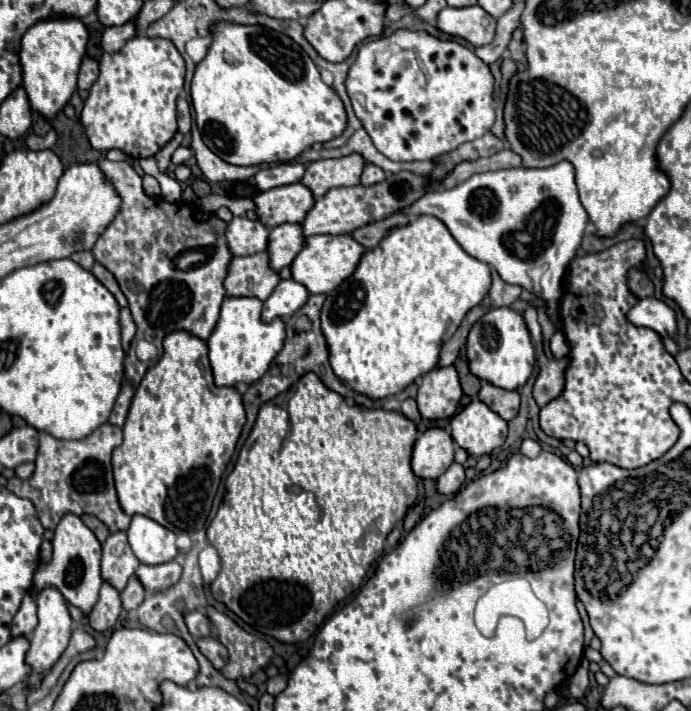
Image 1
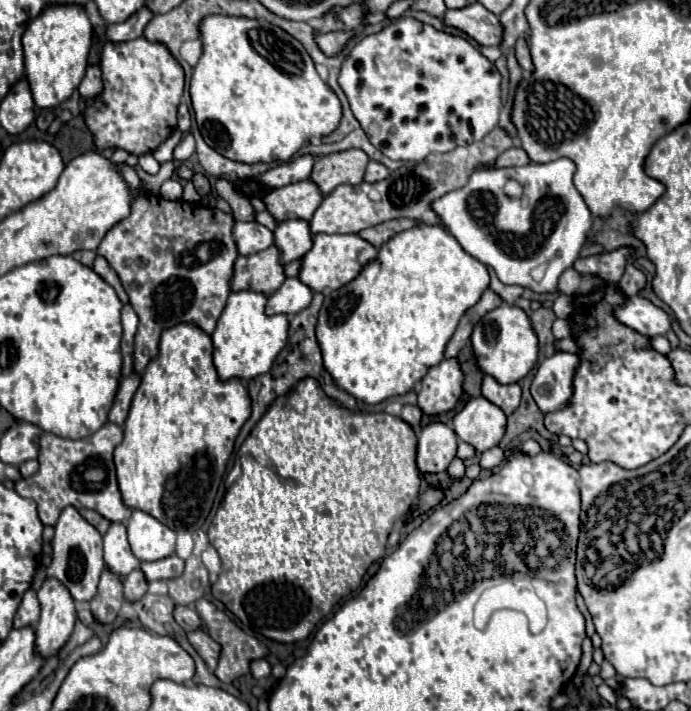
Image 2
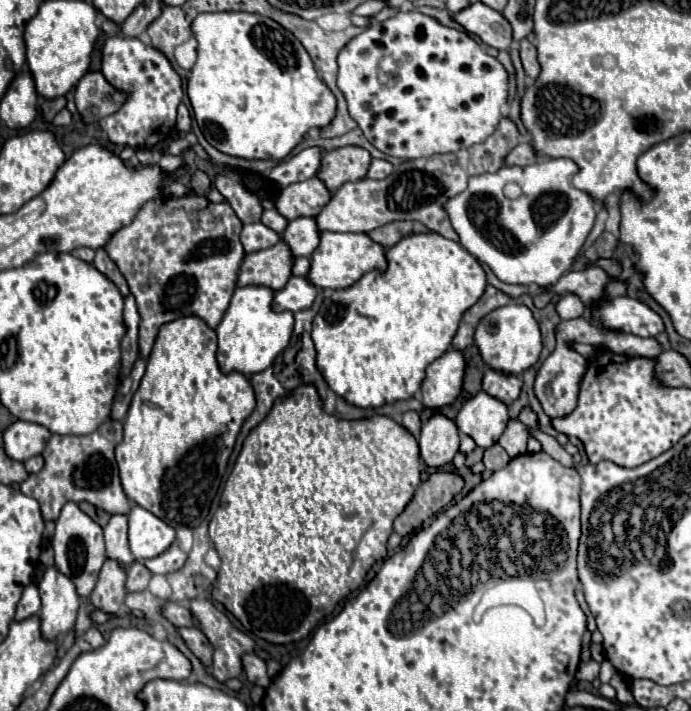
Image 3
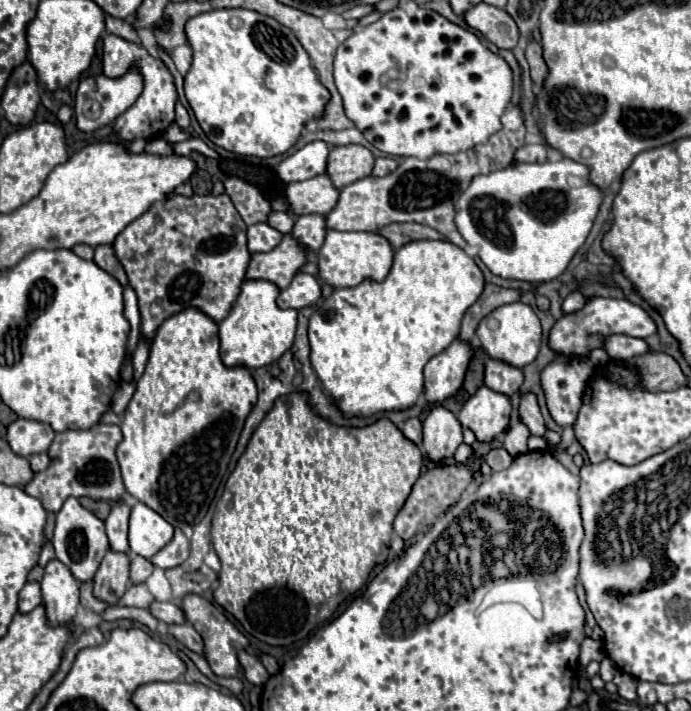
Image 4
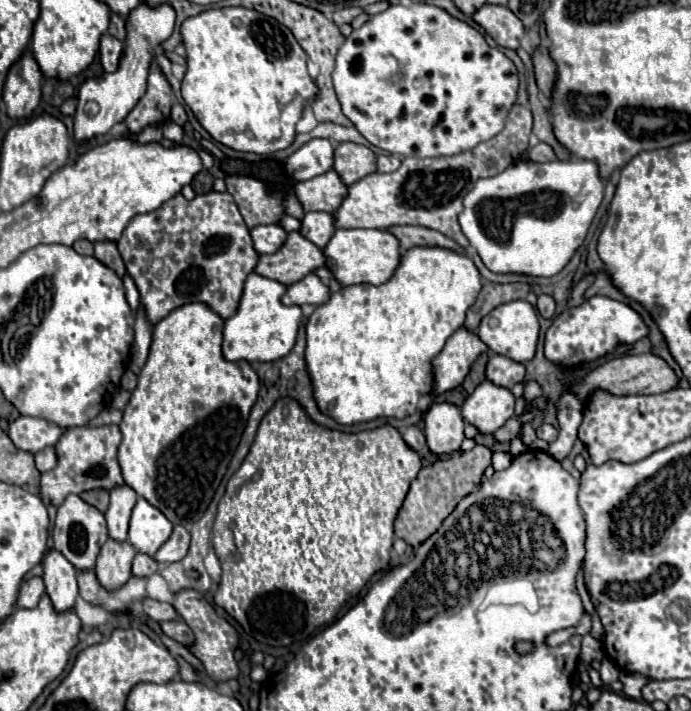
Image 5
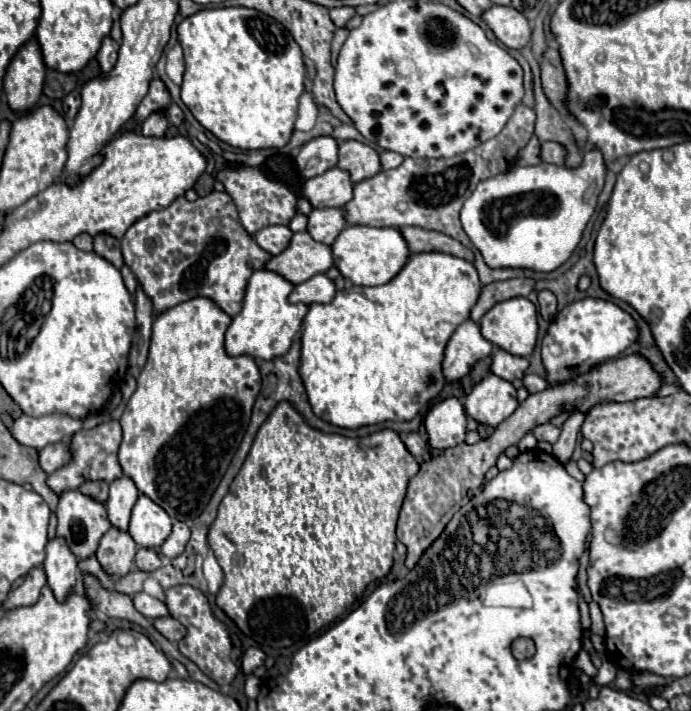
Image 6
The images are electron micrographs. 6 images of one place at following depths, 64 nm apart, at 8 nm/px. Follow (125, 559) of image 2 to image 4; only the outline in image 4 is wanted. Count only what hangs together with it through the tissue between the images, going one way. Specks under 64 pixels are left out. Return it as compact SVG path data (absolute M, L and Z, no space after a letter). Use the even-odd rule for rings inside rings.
M126 502L114 504L110 510L110 516L106 518L106 536L110 540L110 548L114 552L130 552L128 546L128 516L130 516L130 506Z

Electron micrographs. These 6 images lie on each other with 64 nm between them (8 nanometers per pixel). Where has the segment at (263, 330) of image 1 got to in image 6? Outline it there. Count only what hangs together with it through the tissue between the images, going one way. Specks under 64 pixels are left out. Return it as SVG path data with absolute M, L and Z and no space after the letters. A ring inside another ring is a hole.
M256 270L246 286L246 296L242 302L242 310L238 316L232 318L226 330L226 352L228 356L252 356L262 360L272 360L284 356L290 346L292 338L300 330L302 318L308 312L306 304L288 304L288 294L292 292L294 284L284 280L276 272Z

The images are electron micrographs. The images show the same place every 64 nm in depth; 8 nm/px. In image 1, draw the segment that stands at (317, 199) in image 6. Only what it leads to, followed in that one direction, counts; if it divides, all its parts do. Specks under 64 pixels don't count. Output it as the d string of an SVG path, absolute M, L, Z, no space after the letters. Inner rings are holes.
M300 182L278 186L266 192L260 192L254 198L258 220L266 228L276 228L280 224L300 224L306 212L314 204L312 192Z

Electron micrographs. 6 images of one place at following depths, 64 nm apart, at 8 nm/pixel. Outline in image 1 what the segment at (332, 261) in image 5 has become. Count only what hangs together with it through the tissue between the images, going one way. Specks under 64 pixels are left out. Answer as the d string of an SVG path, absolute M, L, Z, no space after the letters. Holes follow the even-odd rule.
M344 234L344 236L308 236L304 242L304 248L298 252L296 260L292 260L292 264L290 264L292 278L296 282L300 282L302 286L306 286L306 290L310 294L326 294L326 292L334 290L336 286L340 286L340 282L346 280L354 272L362 254L364 254L364 246L360 246L348 234Z

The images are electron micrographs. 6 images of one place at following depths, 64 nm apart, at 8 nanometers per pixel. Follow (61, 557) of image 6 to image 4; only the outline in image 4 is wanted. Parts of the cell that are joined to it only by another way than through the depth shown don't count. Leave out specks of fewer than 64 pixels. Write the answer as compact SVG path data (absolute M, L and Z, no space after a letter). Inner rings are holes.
M50 560L44 568L44 578L40 582L42 598L46 608L46 618L52 628L66 626L76 616L80 586L70 574L70 570L58 562Z

